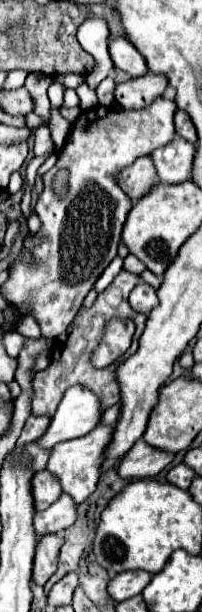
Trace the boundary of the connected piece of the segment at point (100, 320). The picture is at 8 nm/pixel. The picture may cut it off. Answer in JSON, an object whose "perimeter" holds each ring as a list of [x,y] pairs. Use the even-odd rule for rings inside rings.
{"perimeter":[[[122,269],[116,279],[112,281],[112,285],[98,295],[96,303],[90,307],[90,309],[80,309],[80,313],[74,317],[74,320],[68,327],[68,339],[64,343],[64,351],[60,353],[54,353],[50,365],[36,373],[36,379],[34,379],[34,399],[32,399],[32,413],[34,415],[52,415],[56,411],[56,405],[60,403],[60,397],[64,395],[64,391],[72,385],[86,385],[90,387],[92,391],[96,391],[102,399],[102,405],[104,409],[116,405],[120,401],[120,387],[118,387],[118,381],[116,381],[116,367],[124,361],[120,359],[118,363],[112,363],[104,369],[96,369],[92,363],[90,363],[90,357],[94,353],[94,349],[98,347],[100,343],[100,334],[103,334],[104,325],[112,319],[136,319],[136,333],[134,333],[134,339],[132,339],[132,347],[128,349],[126,357],[130,357],[132,353],[136,353],[138,349],[138,339],[142,335],[147,316],[142,313],[134,313],[128,305],[128,295],[130,291],[138,285],[140,277],[134,275],[134,273],[128,273],[126,269]]]}

